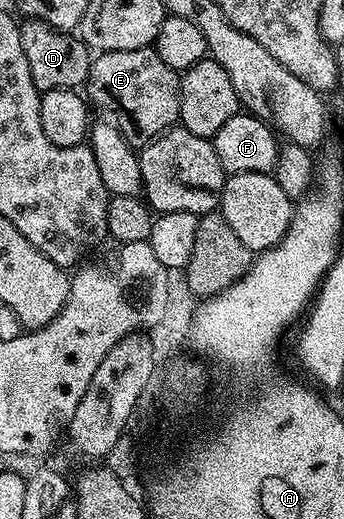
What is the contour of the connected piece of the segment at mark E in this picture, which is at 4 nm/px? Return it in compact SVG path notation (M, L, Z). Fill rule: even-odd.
M154 48L109 51L99 53L92 60L85 93L96 110L107 112L104 114L115 122L132 147L142 147L178 122L181 107L179 78L180 74L168 67Z

